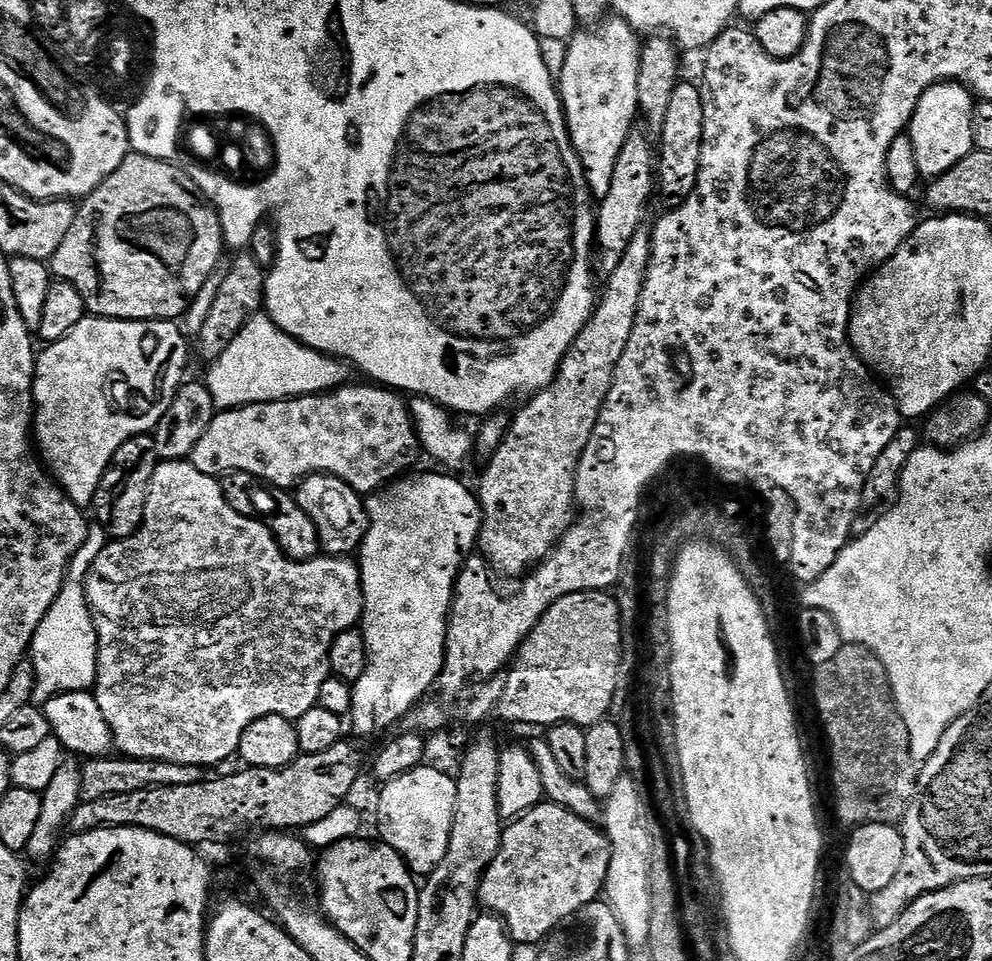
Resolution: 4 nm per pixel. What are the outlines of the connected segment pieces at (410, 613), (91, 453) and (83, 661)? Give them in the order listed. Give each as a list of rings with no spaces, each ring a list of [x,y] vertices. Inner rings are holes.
[[[435,470],[436,472],[424,472],[421,476],[412,476],[413,474],[405,475],[399,480],[392,481],[391,484],[380,489],[379,492],[373,492],[367,497],[366,507],[368,509],[368,532],[364,535],[364,542],[358,549],[358,563],[360,566],[360,577],[362,578],[362,586],[364,587],[364,615],[362,617],[362,631],[364,633],[364,641],[366,642],[366,650],[368,651],[368,665],[366,670],[362,674],[362,678],[358,678],[354,681],[354,687],[352,689],[352,714],[350,717],[350,723],[356,727],[356,732],[360,736],[372,736],[375,732],[384,732],[387,728],[392,728],[401,723],[401,720],[412,708],[415,708],[417,704],[425,699],[429,694],[428,691],[433,690],[434,685],[439,681],[440,671],[443,670],[444,660],[444,643],[447,640],[447,626],[448,626],[448,614],[451,610],[452,602],[452,588],[455,586],[456,579],[459,576],[460,568],[463,567],[466,559],[466,551],[464,552],[464,484],[460,480],[455,480],[455,475],[445,474],[443,471]]]
[[[85,314],[82,322],[78,322],[78,326],[74,326],[74,330],[70,330],[70,334],[66,334],[66,338],[47,345],[43,349],[45,352],[41,351],[37,355],[36,377],[32,383],[34,444],[38,449],[39,459],[46,465],[47,471],[78,507],[85,510],[93,507],[98,486],[116,451],[130,438],[151,433],[158,426],[162,414],[166,414],[166,410],[170,410],[170,402],[174,402],[176,392],[185,379],[184,367],[188,364],[188,344],[184,341],[183,334],[180,333],[180,326],[179,323],[170,320],[111,320],[105,316]]]
[[[69,571],[54,606],[50,606],[32,639],[30,659],[36,671],[36,689],[31,703],[37,706],[63,692],[89,691],[96,682],[100,643],[96,640],[96,624],[88,602],[86,576],[83,571],[76,571]]]

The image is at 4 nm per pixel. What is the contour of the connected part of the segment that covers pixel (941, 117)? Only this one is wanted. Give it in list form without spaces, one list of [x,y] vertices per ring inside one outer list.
[[[943,81],[922,94],[909,122],[917,168],[923,179],[945,174],[975,149],[974,113],[976,100],[971,90],[956,81]]]

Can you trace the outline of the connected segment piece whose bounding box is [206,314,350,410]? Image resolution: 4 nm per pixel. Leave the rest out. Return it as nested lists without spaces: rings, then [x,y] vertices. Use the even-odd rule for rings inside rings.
[[[257,314],[226,346],[220,357],[211,361],[206,377],[217,409],[241,408],[247,404],[265,404],[275,400],[291,400],[293,396],[315,396],[349,383],[347,363],[334,360],[322,352],[308,348],[290,338],[266,314]]]

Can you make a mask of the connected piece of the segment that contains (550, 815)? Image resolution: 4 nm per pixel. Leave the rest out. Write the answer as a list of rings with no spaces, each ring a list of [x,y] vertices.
[[[541,802],[524,815],[515,817],[505,827],[498,854],[484,871],[484,878],[480,882],[479,903],[483,907],[485,904],[488,907],[485,909],[491,915],[500,917],[507,924],[508,935],[517,945],[543,945],[543,940],[563,920],[570,919],[575,912],[576,915],[583,913],[587,904],[601,899],[606,870],[610,870],[611,853],[612,843],[603,827],[586,818],[580,818],[570,809],[564,809],[558,804]]]

